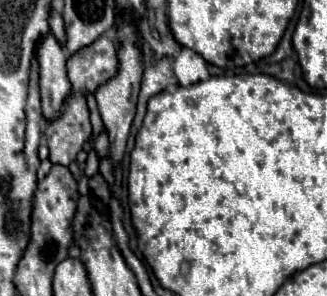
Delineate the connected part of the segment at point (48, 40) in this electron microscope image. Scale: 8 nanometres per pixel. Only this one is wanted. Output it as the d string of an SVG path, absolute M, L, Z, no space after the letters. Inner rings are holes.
M53 32L41 40L37 48L37 62L43 116L53 120L59 116L63 100L71 92L71 82L67 80L67 54Z

